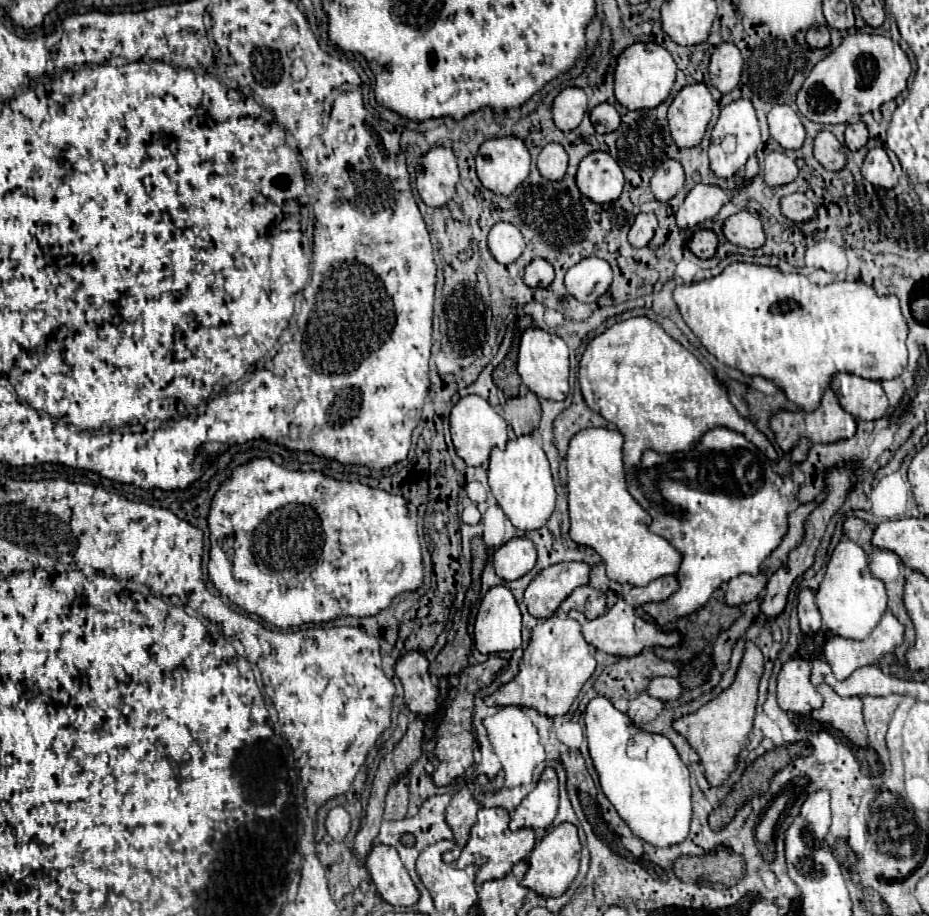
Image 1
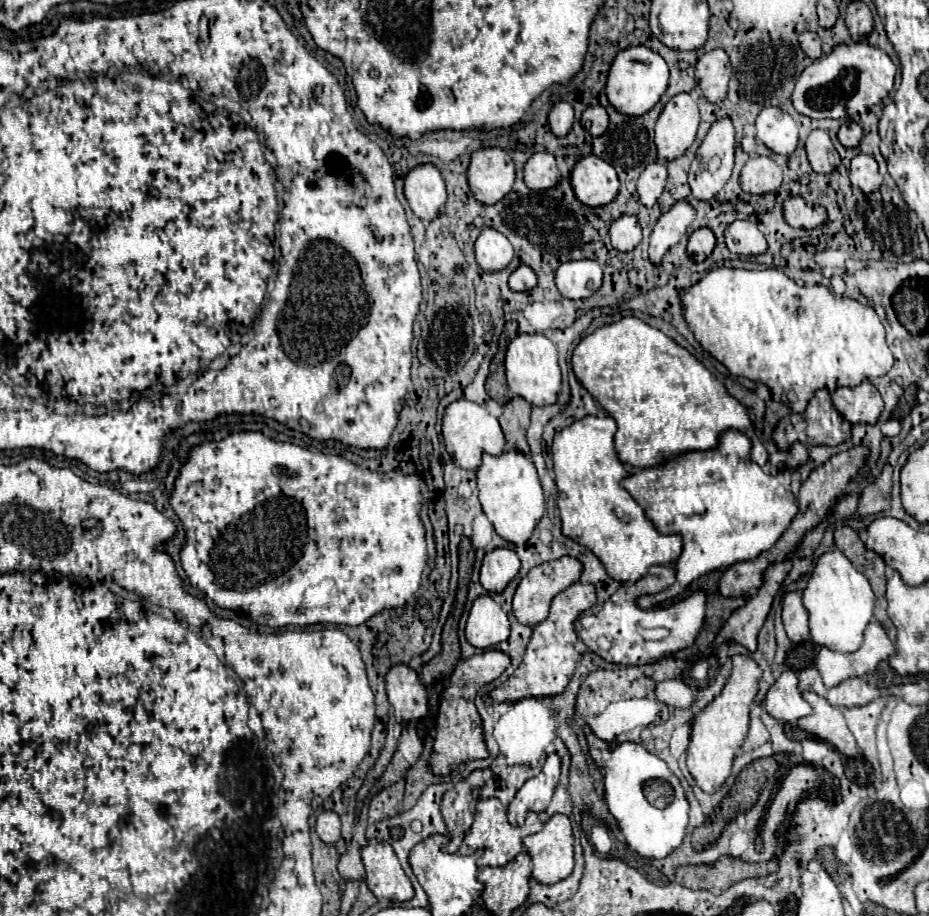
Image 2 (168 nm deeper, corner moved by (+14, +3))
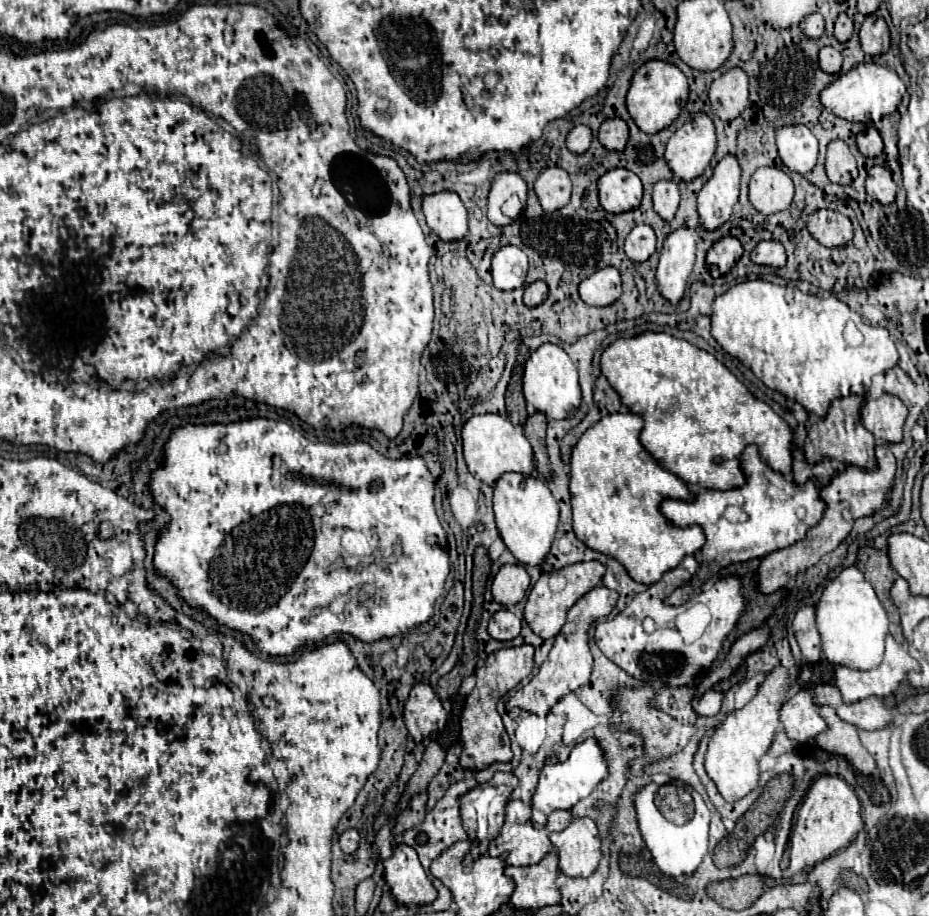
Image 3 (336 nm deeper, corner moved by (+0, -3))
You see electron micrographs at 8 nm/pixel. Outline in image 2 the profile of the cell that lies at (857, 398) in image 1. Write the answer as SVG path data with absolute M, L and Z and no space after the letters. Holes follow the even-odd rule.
M870 381L856 387L838 387L832 391L832 403L850 423L876 423L884 409L878 389Z

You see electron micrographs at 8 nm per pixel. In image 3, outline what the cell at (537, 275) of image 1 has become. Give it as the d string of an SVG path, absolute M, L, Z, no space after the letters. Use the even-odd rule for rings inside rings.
M536 281L524 289L524 305L526 307L536 307L548 297L548 285L544 281Z

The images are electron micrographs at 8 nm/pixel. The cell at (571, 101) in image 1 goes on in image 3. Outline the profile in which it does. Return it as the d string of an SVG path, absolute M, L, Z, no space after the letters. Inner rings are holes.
M586 125L574 127L574 129L568 133L568 139L566 139L568 149L570 149L572 153L576 153L576 155L584 153L584 151L590 147L590 143L592 143L592 131L590 131L590 127L586 127Z

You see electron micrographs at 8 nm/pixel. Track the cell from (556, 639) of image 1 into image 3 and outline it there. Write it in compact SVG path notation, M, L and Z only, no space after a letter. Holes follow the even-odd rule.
M604 585L594 587L582 599L578 599L572 605L572 609L568 611L566 623L564 623L562 631L556 635L554 647L552 647L548 659L542 663L538 675L532 677L528 685L520 687L510 697L508 707L520 707L520 709L526 709L530 713L536 713L536 715L544 717L566 693L582 687L590 679L590 671L592 671L592 655L590 655L590 649L588 649L588 629L596 619L606 617L614 609L616 601L618 601L618 593L614 593L612 589L608 589Z

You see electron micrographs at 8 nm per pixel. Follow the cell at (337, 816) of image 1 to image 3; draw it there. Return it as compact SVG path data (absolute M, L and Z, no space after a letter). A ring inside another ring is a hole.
M348 829L340 835L340 847L344 853L354 853L358 849L358 841L360 841L360 835L356 829Z

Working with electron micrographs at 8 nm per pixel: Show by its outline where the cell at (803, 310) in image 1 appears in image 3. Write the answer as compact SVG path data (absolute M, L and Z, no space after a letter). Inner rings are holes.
M744 281L734 285L724 295L716 297L712 305L714 315L714 339L726 353L738 357L752 373L762 379L770 389L798 401L812 415L824 417L834 399L844 395L864 397L870 389L870 381L876 373L884 373L898 363L898 351L886 329L866 323L848 305L834 295L820 299L802 293L794 287L780 287L768 281Z

